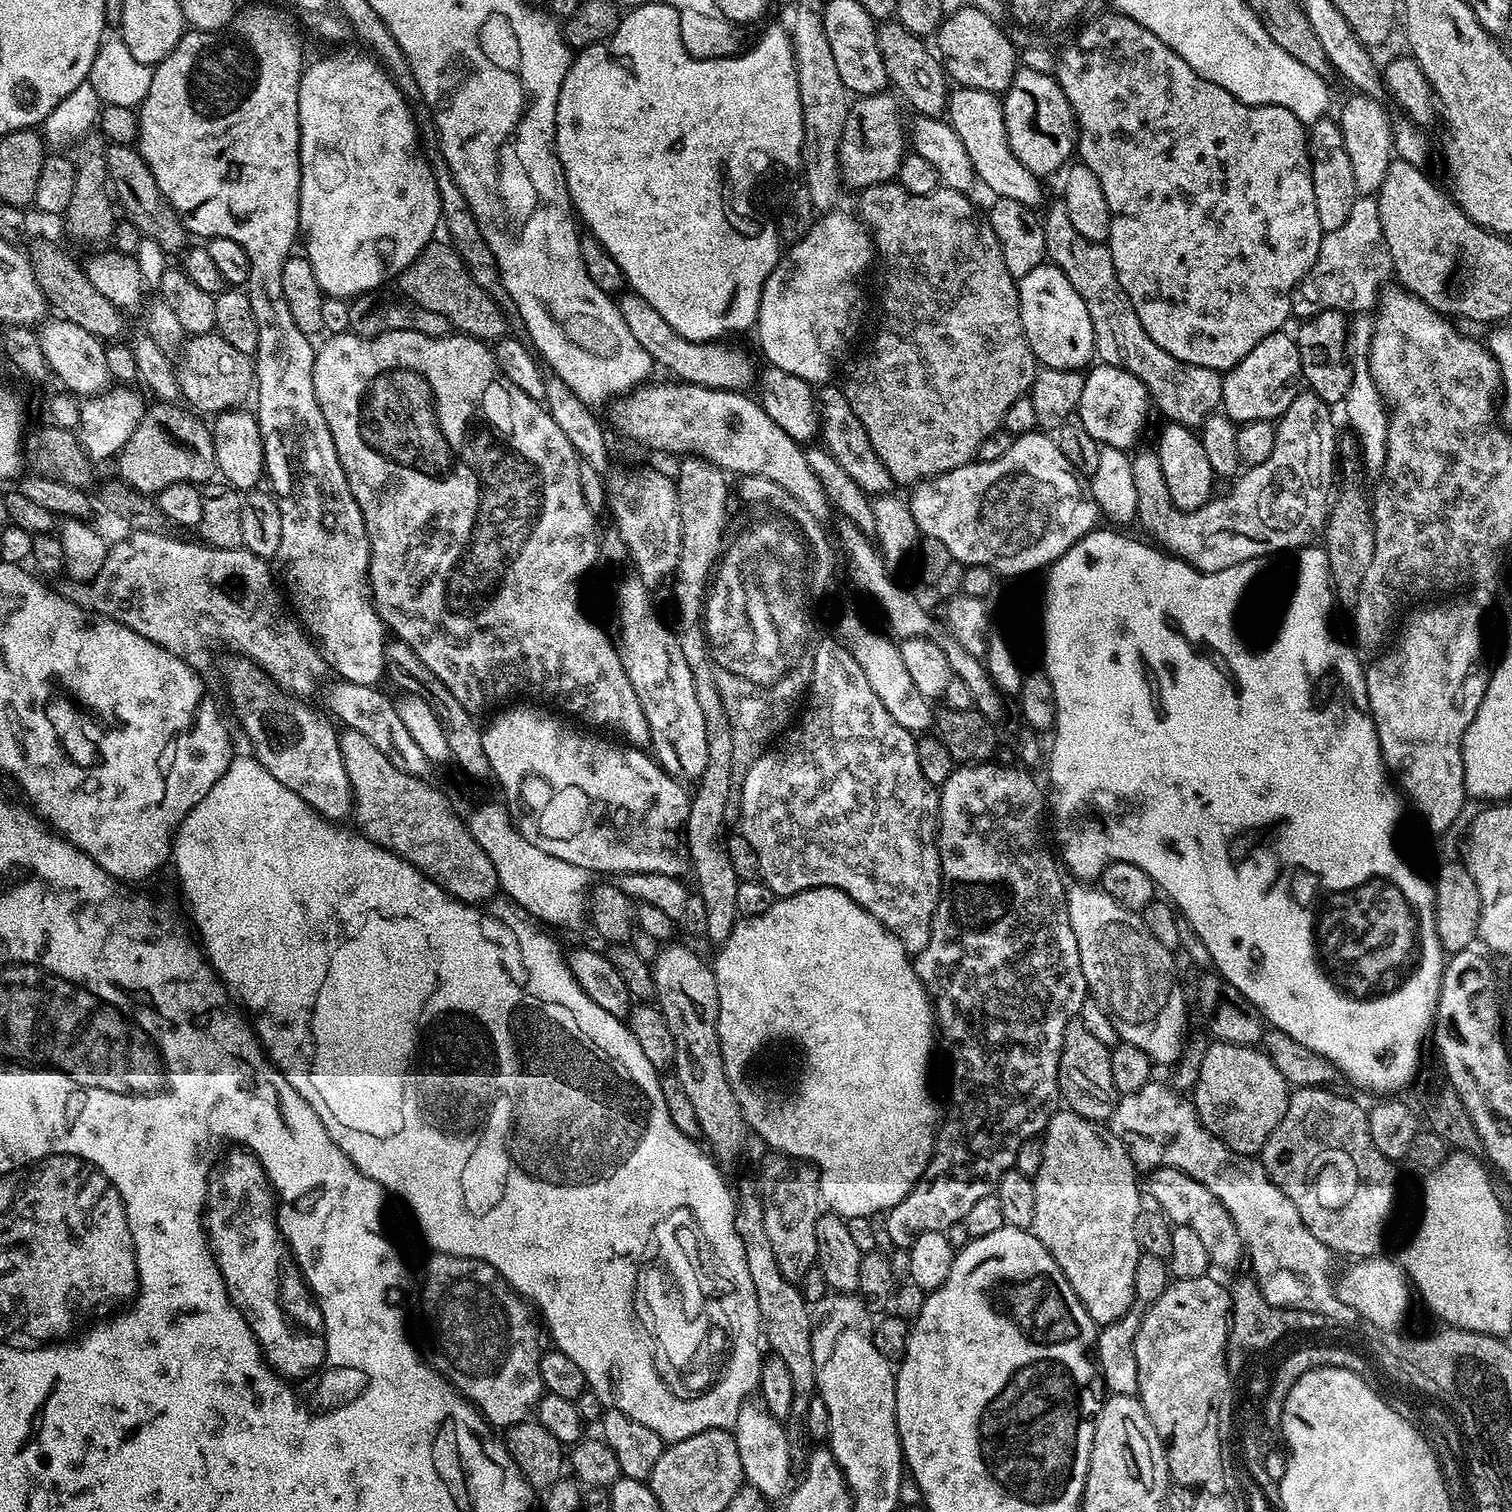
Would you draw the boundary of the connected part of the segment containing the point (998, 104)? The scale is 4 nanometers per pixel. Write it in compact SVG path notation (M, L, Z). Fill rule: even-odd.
M957 87L948 97L946 119L962 138L962 146L966 146L966 154L970 154L970 162L978 174L981 185L993 193L993 197L1014 198L1029 206L1036 206L1040 200L1041 181L1022 162L1008 145L1008 135L1004 129L1004 105L999 95L983 92L977 88Z

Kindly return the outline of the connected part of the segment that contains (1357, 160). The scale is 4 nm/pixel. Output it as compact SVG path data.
M1352 94L1340 108L1338 123L1342 130L1342 138L1346 146L1346 154L1350 154L1350 166L1354 170L1354 182L1359 195L1372 196L1379 192L1382 178L1386 178L1386 170L1394 159L1394 124L1388 121L1388 112L1380 105L1375 96Z

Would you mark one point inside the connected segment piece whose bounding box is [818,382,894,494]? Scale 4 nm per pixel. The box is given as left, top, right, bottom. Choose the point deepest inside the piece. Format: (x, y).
(845, 438)

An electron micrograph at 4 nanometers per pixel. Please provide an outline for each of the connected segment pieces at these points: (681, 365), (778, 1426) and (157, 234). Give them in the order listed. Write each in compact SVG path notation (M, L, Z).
M625 291L619 297L618 307L630 334L634 334L638 341L638 346L642 346L642 350L646 350L646 354L650 354L659 367L661 364L680 376L678 378L681 381L724 390L729 387L728 374L732 374L731 387L736 390L747 389L748 379L752 376L752 364L742 353L727 348L724 342L701 342L682 338L682 334L678 334L674 326L670 326L670 322L666 322L666 318L662 318L662 314L658 314L658 310L654 310L654 306L650 306L650 302L646 302L646 298L642 298L637 292Z
M759 1398L745 1399L744 1405L734 1413L734 1424L735 1420L734 1435L738 1458L742 1458L745 1481L754 1485L766 1498L783 1497L789 1491L788 1475L792 1472L792 1444L788 1441L785 1425L777 1416L770 1414L768 1407Z
M112 144L107 153L108 179L119 207L121 209L124 207L129 212L127 215L133 226L140 231L141 237L151 237L164 253L173 254L176 251L179 253L189 243L187 242L190 240L189 233L185 232L179 214L172 207L166 206L148 163L143 160L135 147L127 144Z

